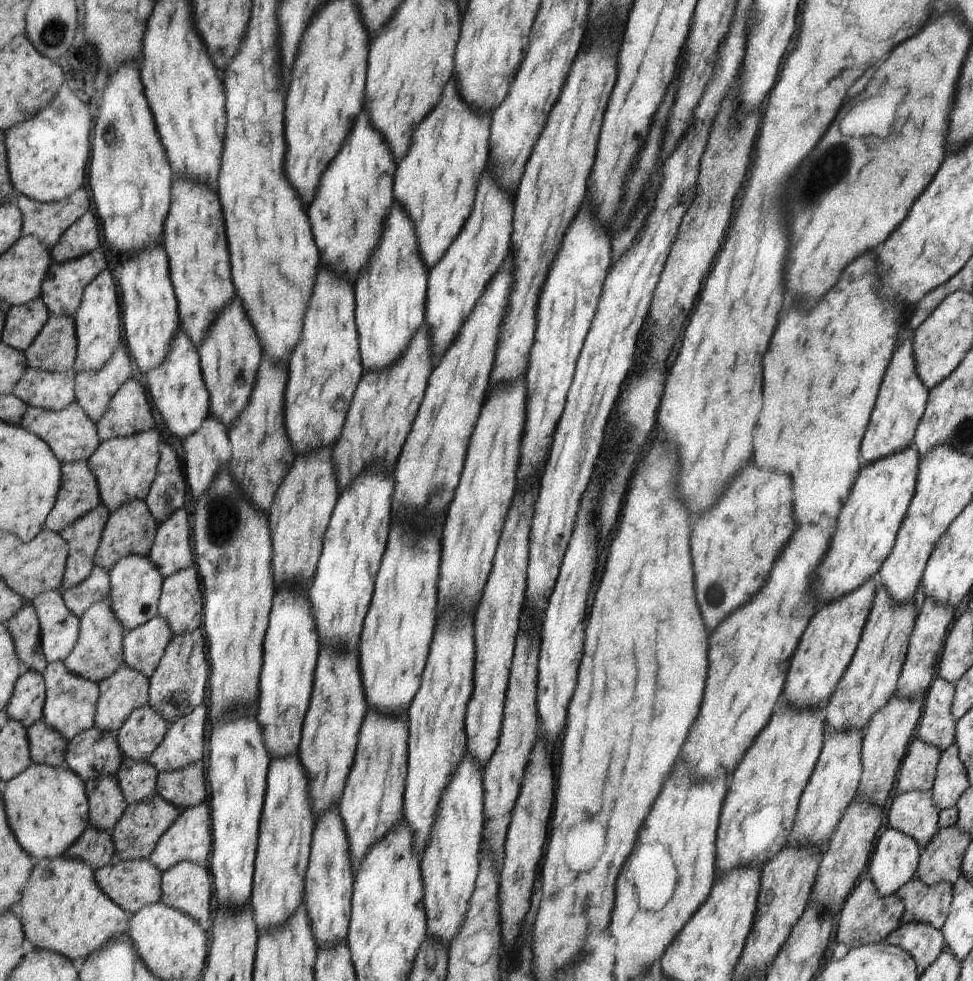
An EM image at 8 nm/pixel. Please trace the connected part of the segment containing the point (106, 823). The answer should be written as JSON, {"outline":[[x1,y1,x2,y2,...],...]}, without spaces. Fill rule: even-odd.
{"outline":[[101,776,99,780,89,780,86,782,86,790,89,798,90,825,99,828,99,830,113,831,120,823,128,808,128,801,125,799,120,781,117,776]]}

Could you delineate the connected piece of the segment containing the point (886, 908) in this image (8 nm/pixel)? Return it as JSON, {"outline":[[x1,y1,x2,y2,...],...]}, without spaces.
{"outline":[[867,877,859,882,858,886,853,888,853,892,845,898,844,907,838,913,839,922,837,922,837,928,835,928,836,941,845,944,847,949,882,942,893,930,900,926,903,910,903,904,895,894,879,896,875,886,871,884,871,880]]}

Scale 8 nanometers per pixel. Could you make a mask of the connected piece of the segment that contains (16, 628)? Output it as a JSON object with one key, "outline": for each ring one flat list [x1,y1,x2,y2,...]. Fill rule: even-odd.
{"outline":[[26,602,24,608,7,622,7,628,16,642,17,655,24,665,24,670,44,675,49,663,44,654,40,621,32,604]]}

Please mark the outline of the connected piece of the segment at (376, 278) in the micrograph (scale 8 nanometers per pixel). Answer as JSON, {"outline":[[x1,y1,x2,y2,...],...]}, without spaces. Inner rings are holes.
{"outline":[[397,204,397,208,393,208,393,216,389,216,389,232,385,232,385,240,381,242,377,260,373,260,373,268,363,268,355,285,357,330,361,336,365,372,393,366,423,326,428,302,427,278,429,270,419,256,415,226]]}

